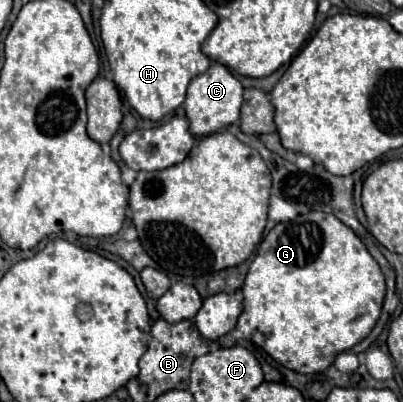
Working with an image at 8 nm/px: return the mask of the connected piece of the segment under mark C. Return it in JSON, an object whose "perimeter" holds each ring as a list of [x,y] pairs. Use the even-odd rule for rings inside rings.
{"perimeter":[[[212,62],[204,74],[196,76],[190,82],[188,92],[186,92],[184,110],[188,116],[188,122],[190,122],[190,132],[194,136],[206,136],[224,126],[238,122],[240,106],[242,106],[242,92],[244,92],[244,88],[237,77],[224,64]]]}

